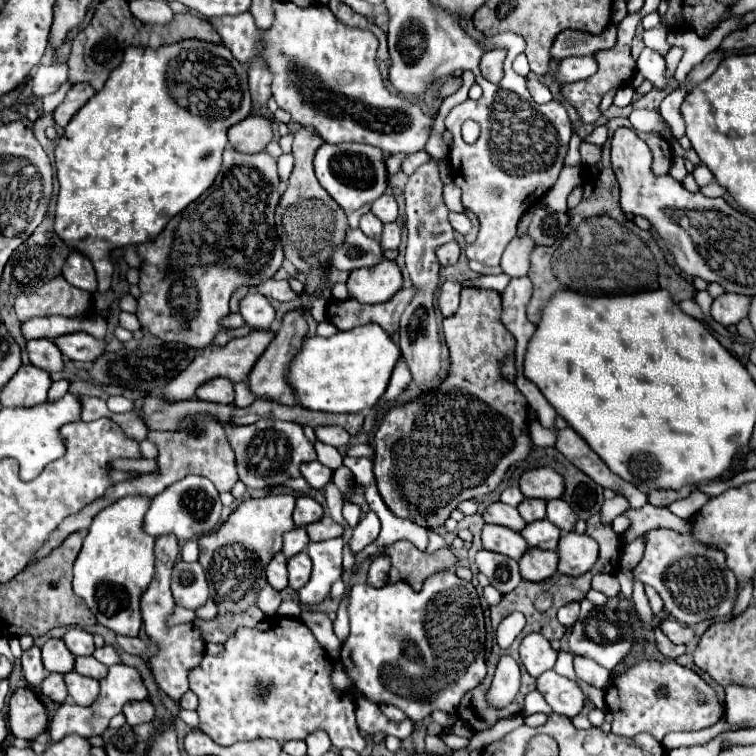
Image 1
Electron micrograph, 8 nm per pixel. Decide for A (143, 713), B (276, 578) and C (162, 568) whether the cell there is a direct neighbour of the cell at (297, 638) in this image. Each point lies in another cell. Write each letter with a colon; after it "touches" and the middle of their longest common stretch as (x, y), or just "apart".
A: apart
B: apart
C: touches (192, 671)

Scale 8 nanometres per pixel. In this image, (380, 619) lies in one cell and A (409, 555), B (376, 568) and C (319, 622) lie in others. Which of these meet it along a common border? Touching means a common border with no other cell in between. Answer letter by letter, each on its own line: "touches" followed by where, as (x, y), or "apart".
A: touches (421, 583)
B: touches (377, 587)
C: touches (340, 651)

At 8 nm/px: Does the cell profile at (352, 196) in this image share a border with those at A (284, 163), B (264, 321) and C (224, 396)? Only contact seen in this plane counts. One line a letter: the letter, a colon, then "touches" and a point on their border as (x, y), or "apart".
A: apart
B: apart
C: apart

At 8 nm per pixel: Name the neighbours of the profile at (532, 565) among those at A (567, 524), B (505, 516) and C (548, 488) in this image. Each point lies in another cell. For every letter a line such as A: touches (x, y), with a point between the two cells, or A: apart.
A: apart
B: apart
C: apart

